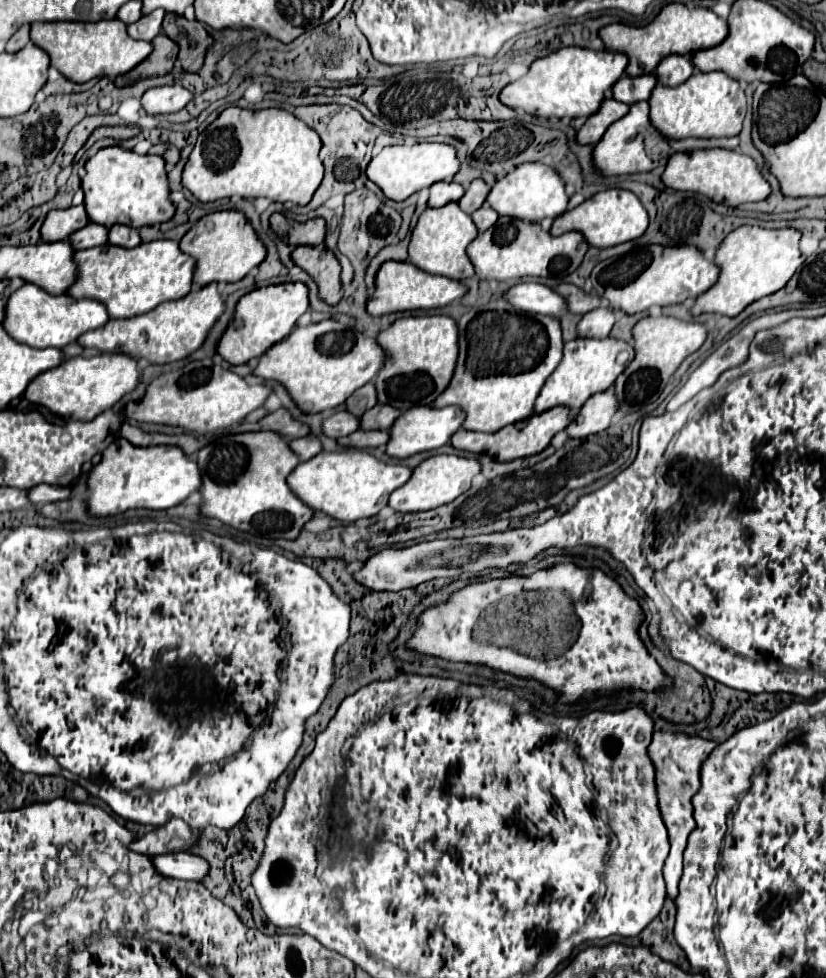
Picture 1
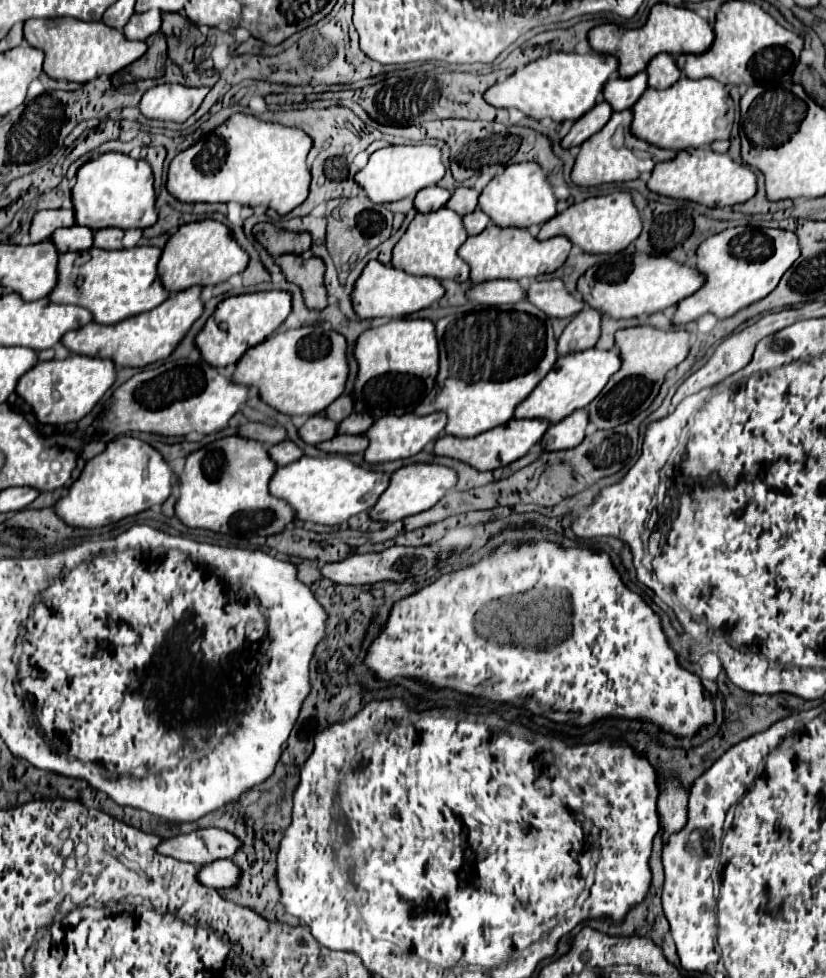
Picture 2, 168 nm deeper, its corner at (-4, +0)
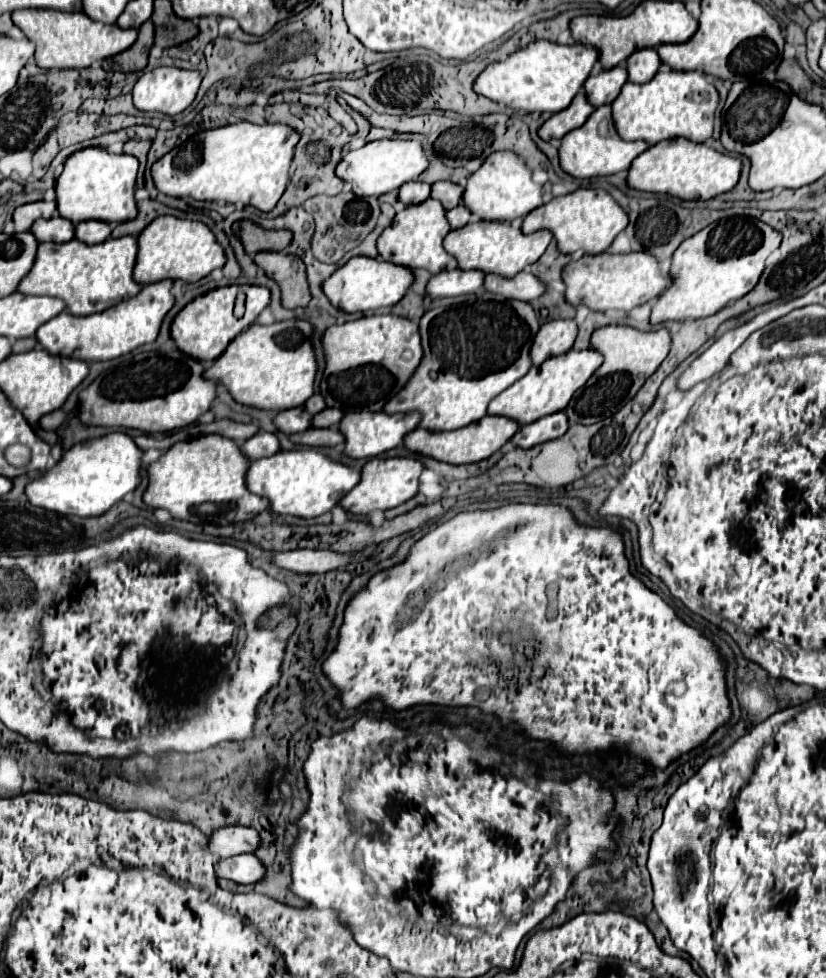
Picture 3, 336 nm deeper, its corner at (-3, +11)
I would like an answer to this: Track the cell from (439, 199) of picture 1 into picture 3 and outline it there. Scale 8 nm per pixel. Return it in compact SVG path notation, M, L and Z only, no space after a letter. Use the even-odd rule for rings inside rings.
M418 180L402 184L400 190L398 190L398 200L406 206L422 204L428 196L430 196L430 184L424 184L424 182L418 182Z

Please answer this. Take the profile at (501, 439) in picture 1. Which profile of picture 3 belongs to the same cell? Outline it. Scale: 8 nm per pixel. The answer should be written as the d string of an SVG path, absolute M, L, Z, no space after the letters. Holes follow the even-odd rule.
M484 416L478 422L472 422L470 426L452 430L452 432L428 432L424 428L416 428L414 432L404 436L404 446L410 452L418 452L424 456L430 456L434 460L440 462L448 462L448 464L470 464L470 462L480 462L488 456L492 456L494 452L498 452L508 438L512 438L516 434L520 426L504 416Z

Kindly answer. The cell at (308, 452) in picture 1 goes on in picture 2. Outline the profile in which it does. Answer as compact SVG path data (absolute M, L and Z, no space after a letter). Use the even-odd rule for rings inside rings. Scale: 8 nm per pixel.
M281 441L273 447L269 447L269 453L273 455L273 461L281 467L281 465L287 465L287 463L293 463L297 459L303 457L303 449L297 447L293 441Z

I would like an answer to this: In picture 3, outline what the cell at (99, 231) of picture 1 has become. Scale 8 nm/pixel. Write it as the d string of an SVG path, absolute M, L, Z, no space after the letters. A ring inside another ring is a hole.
M60 216L38 220L30 226L30 232L38 242L68 242L74 238L74 224Z

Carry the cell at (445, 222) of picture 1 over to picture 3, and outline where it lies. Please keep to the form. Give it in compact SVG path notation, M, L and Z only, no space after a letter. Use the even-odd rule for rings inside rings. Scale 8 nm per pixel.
M428 198L426 202L418 206L408 206L396 212L392 224L386 230L382 230L382 234L376 240L380 258L386 262L394 262L398 266L406 266L406 268L424 268L430 274L454 270L456 260L450 254L446 254L446 250L442 248L442 240L450 232L450 226L444 214L446 212L442 210L442 204L434 202L432 198Z

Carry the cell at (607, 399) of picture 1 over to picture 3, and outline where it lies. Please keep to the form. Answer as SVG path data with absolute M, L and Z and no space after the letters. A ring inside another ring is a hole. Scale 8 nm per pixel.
M562 412L544 416L536 422L530 422L526 426L520 426L518 432L514 434L514 438L510 438L510 442L514 442L518 448L532 448L538 444L544 444L548 440L556 440L560 438L564 432L568 430L568 422L566 416Z

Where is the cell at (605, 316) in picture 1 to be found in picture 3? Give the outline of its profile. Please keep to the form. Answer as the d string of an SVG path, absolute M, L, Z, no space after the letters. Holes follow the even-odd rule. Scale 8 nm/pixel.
M552 320L542 324L530 346L530 360L534 362L534 366L552 356L568 352L574 344L576 330L576 320Z

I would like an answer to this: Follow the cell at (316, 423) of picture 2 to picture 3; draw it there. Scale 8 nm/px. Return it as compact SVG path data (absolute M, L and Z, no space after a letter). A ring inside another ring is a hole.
M290 408L290 410L282 410L278 412L272 422L274 426L284 432L284 434L294 434L294 432L302 432L310 428L310 414L304 408Z

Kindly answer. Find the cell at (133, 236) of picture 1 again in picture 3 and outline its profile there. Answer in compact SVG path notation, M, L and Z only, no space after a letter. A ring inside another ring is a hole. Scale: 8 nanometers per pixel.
M98 220L80 222L80 224L76 224L76 230L74 230L74 238L84 244L100 244L108 236L110 236L110 226L106 222L98 222Z

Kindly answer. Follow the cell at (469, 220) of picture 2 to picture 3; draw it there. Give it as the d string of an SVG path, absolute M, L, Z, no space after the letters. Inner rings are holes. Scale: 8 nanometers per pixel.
M458 204L456 208L452 208L452 210L446 212L446 220L448 220L448 224L450 224L452 230L466 226L470 222L470 218L472 218L472 214L470 214L470 210L464 204Z

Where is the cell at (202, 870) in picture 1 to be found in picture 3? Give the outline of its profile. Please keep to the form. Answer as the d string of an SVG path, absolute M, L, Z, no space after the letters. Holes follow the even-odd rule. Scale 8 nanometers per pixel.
M242 854L234 858L226 858L214 864L216 876L228 878L236 884L256 884L264 878L266 868L254 854Z

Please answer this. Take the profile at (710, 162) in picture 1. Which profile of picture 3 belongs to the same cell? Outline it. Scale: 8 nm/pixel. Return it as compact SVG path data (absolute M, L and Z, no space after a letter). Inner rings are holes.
M684 138L662 140L642 152L628 168L626 184L628 188L640 192L670 194L680 200L710 200L716 194L728 192L736 186L740 178L740 160L728 154L720 154L706 144L696 144Z

